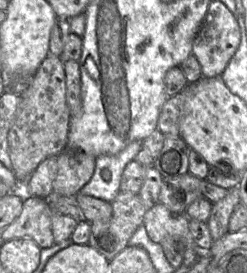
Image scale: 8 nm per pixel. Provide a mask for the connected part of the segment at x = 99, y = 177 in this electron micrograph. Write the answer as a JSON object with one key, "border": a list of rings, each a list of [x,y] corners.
{"border":[[[137,140],[129,143],[117,154],[96,157],[93,175],[79,193],[108,202],[113,201],[120,192],[125,166],[130,161],[135,160],[141,148],[142,140]]]}

